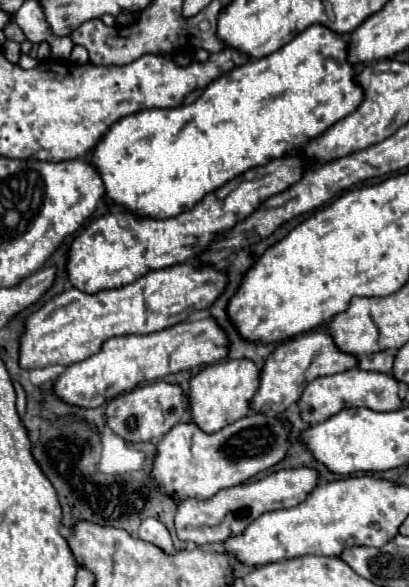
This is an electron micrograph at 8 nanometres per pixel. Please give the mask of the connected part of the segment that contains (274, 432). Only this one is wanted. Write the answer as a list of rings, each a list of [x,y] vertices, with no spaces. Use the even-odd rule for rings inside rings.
[[[261,413],[243,417],[211,435],[201,433],[191,421],[179,421],[157,443],[151,477],[157,483],[157,491],[171,497],[175,503],[189,497],[205,501],[221,489],[241,485],[259,471],[277,465],[289,447],[285,441],[287,433],[289,425],[283,419]]]

